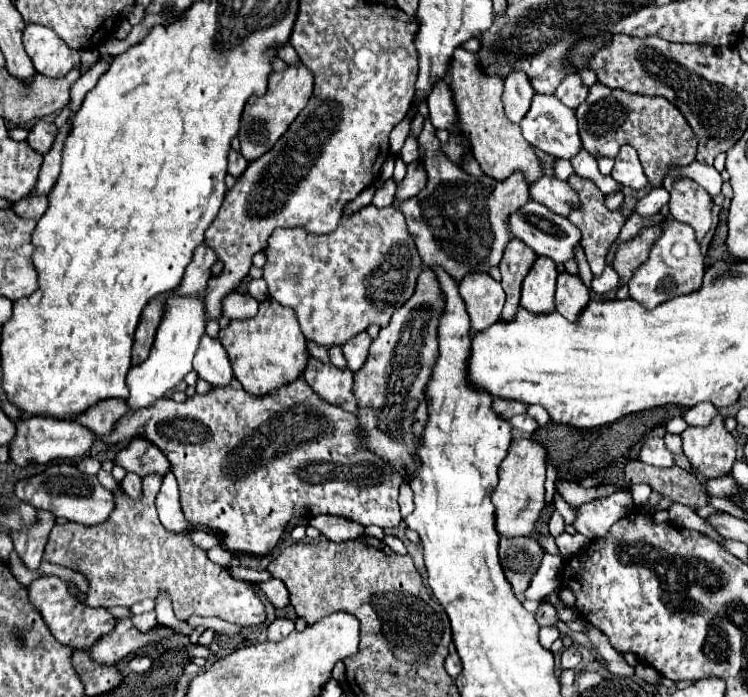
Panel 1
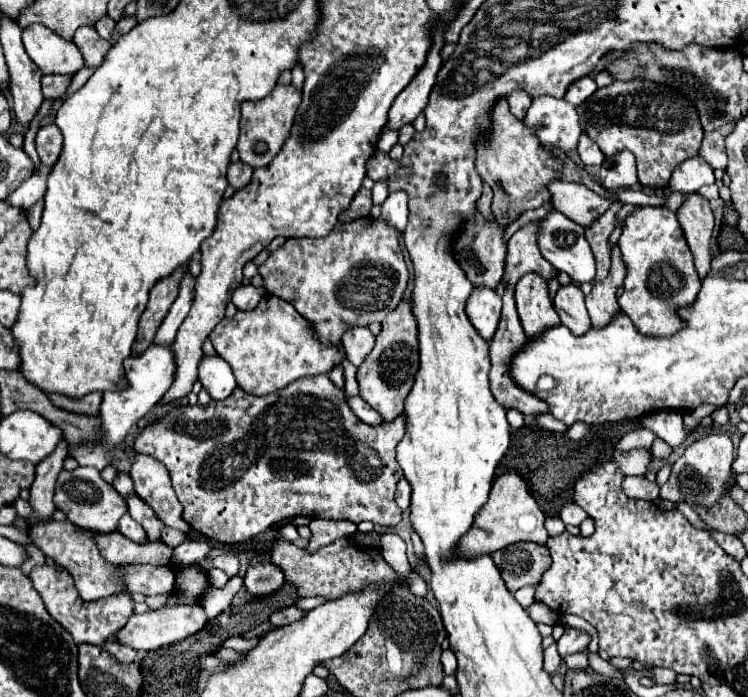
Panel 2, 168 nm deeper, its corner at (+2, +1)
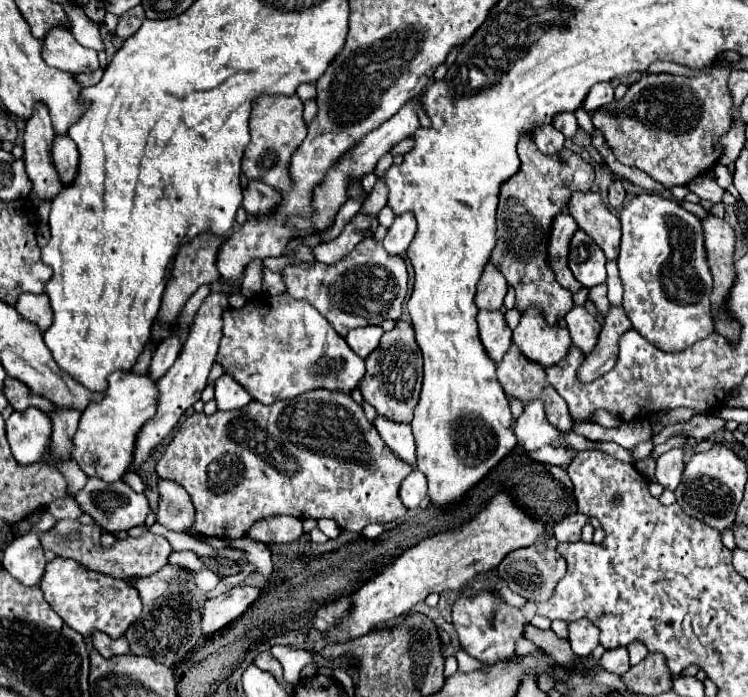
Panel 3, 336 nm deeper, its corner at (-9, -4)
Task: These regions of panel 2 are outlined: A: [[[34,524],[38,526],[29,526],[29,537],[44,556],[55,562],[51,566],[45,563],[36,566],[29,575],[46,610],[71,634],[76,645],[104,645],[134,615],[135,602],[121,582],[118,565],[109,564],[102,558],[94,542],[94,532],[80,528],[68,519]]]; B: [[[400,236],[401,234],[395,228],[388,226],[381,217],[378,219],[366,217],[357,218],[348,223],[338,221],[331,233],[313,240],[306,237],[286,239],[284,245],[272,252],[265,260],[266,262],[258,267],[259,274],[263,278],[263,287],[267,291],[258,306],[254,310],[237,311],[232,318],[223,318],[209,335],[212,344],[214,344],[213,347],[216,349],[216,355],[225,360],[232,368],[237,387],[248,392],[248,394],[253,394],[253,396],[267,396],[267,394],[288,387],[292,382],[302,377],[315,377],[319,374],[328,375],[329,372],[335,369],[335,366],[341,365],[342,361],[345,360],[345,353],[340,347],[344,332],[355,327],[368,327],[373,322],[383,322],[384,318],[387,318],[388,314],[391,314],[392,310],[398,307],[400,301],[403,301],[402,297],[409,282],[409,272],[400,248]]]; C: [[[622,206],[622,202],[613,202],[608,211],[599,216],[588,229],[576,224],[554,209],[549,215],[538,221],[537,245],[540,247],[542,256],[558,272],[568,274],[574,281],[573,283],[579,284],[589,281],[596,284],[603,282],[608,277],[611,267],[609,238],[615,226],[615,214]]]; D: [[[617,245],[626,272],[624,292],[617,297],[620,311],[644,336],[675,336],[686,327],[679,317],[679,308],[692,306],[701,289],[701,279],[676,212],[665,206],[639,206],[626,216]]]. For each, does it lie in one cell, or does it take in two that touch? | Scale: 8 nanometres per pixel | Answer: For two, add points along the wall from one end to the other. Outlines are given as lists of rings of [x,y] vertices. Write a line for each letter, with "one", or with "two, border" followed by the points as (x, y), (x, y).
A: two, border (55, 564), (67, 571), (85, 600), (95, 600), (113, 592), (126, 593)
B: two, border (267, 293), (287, 301), (308, 322), (309, 327), (324, 344), (339, 346)
C: two, border (585, 229), (585, 240), (594, 256), (596, 268), (593, 281)
D: one

